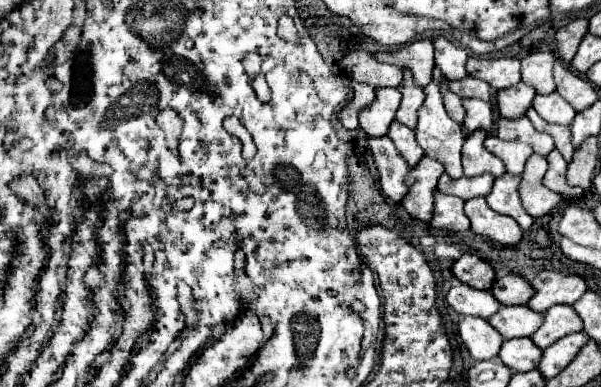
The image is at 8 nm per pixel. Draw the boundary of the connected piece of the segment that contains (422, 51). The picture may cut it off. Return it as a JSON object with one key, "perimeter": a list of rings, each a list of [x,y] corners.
{"perimeter":[[[431,39],[413,41],[401,49],[397,49],[395,53],[393,51],[377,53],[375,59],[383,61],[383,63],[397,63],[405,69],[411,69],[413,79],[419,87],[425,87],[433,79],[435,63],[433,63],[433,41]]]}

